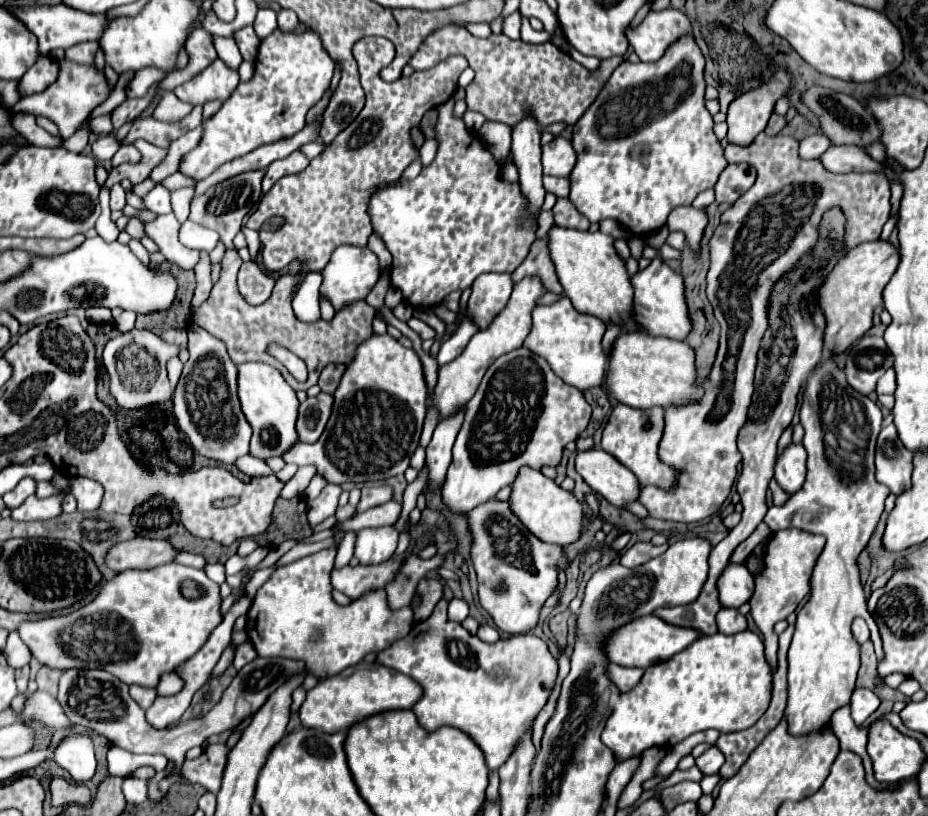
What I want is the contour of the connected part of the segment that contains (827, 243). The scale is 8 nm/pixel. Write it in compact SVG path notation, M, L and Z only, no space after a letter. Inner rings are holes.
M833 207L831 211L825 211L821 225L819 225L819 243L799 263L795 263L795 269L791 269L783 279L775 283L771 289L771 299L767 307L767 331L761 339L759 355L757 355L757 371L755 371L755 393L753 403L749 411L749 419L745 427L739 433L739 451L743 455L743 469L737 479L737 491L741 495L743 503L743 519L737 527L729 531L729 535L711 549L709 555L709 579L703 585L703 591L697 601L691 605L681 607L669 607L669 609L657 609L655 615L665 619L671 625L679 627L691 627L705 635L717 633L715 615L721 609L719 595L717 595L717 579L723 573L725 565L729 563L731 553L735 547L745 541L755 527L763 521L767 513L767 501L765 493L769 487L769 481L773 479L773 467L777 459L777 441L781 433L791 425L791 419L797 409L797 393L803 385L803 381L809 377L809 373L815 369L815 365L821 359L823 353L823 331L825 331L825 315L819 307L817 289L823 285L835 263L847 255L845 249L845 223L847 217L839 207Z

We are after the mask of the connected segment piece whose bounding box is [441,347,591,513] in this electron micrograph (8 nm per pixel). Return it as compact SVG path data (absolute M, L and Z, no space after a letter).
M527 347L515 349L515 351L511 351L511 353L503 355L503 357L499 357L499 359L495 361L495 365L487 369L487 373L485 373L485 377L483 377L483 381L481 381L481 385L479 385L475 397L467 403L465 421L463 421L463 427L461 427L461 431L459 431L459 435L457 435L455 445L453 445L453 461L451 461L451 467L449 467L449 471L447 471L447 481L445 481L443 489L441 489L441 497L443 497L445 505L447 505L451 511L455 511L455 513L467 513L467 511L471 511L473 507L477 507L477 505L481 505L481 503L493 499L503 487L509 487L509 485L515 481L515 475L519 475L519 467L525 467L525 465L527 465L527 467L535 467L537 471L543 469L543 467L557 467L557 465L561 463L561 459L563 459L563 449L565 449L565 445L571 443L571 441L575 441L575 439L587 429L589 421L591 421L591 405L585 401L583 393L581 393L577 387L571 387L571 385L563 383L563 379L559 379L559 377L551 371L549 363L545 363L543 357L535 355L533 351L527 351Z

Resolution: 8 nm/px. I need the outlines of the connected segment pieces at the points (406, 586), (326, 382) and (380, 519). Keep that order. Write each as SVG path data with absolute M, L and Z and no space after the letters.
M411 555L411 559L407 559L407 563L403 563L403 567L399 569L399 575L395 575L395 579L391 583L387 583L387 587L385 587L389 607L393 611L409 607L413 601L413 595L419 587L419 581L425 579L433 567L439 567L441 559L443 557L437 555L437 557L425 561L425 559L419 559L417 555Z
M337 363L337 365L327 365L327 367L323 369L321 377L319 377L319 387L321 387L321 391L333 395L335 389L339 387L339 383L341 383L341 377L343 377L343 371L345 371L345 369L347 369L347 367L341 365L341 363Z
M387 501L383 505L377 505L377 507L371 507L363 513L357 513L349 521L339 523L337 527L333 527L333 531L337 531L337 529L341 529L341 531L359 531L359 529L365 529L365 527L393 525L399 517L399 511L401 511L401 503Z

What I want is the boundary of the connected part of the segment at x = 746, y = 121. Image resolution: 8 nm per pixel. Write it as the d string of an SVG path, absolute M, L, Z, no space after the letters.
M775 71L763 87L755 87L755 91L745 91L735 97L727 111L729 143L749 145L757 133L761 133L775 109L777 99L781 99L791 87L791 75L787 71Z

